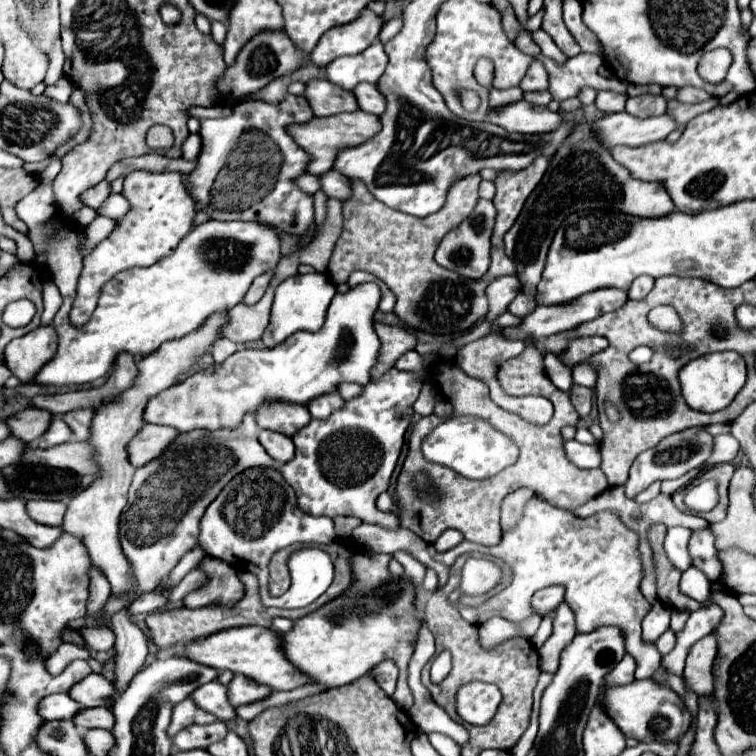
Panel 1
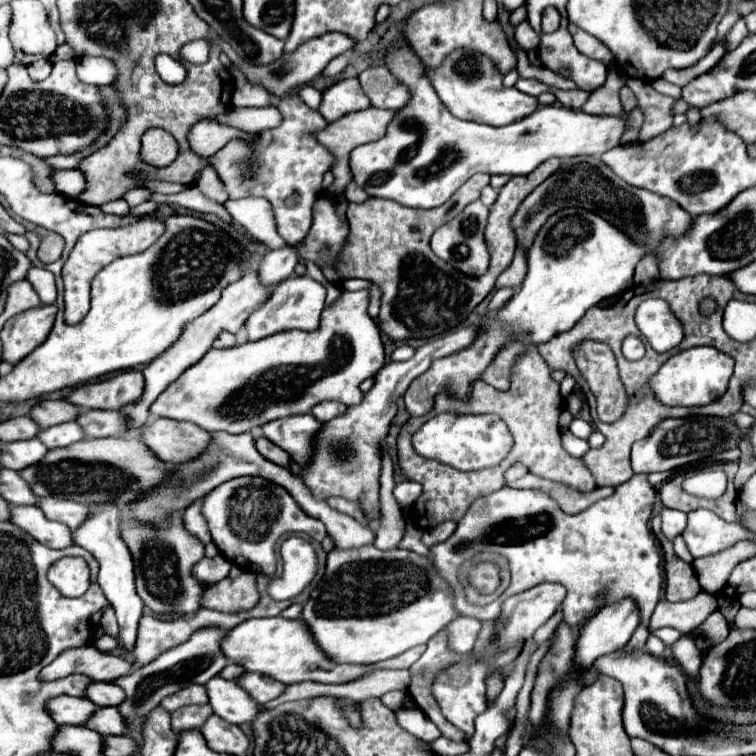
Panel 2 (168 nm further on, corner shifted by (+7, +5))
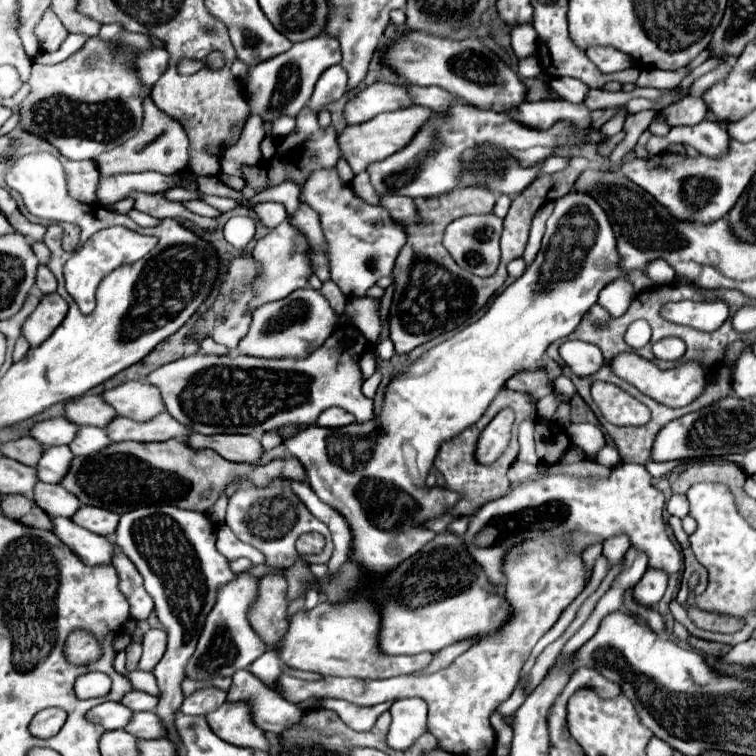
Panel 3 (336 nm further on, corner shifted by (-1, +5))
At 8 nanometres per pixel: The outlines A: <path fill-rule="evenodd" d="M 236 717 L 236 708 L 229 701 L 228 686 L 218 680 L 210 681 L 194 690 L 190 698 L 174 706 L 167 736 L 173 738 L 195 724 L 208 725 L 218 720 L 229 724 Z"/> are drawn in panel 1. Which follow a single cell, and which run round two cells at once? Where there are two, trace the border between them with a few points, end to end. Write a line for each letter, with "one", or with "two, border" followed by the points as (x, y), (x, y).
A: two, border (190, 698), (204, 710), (210, 712), (217, 720)

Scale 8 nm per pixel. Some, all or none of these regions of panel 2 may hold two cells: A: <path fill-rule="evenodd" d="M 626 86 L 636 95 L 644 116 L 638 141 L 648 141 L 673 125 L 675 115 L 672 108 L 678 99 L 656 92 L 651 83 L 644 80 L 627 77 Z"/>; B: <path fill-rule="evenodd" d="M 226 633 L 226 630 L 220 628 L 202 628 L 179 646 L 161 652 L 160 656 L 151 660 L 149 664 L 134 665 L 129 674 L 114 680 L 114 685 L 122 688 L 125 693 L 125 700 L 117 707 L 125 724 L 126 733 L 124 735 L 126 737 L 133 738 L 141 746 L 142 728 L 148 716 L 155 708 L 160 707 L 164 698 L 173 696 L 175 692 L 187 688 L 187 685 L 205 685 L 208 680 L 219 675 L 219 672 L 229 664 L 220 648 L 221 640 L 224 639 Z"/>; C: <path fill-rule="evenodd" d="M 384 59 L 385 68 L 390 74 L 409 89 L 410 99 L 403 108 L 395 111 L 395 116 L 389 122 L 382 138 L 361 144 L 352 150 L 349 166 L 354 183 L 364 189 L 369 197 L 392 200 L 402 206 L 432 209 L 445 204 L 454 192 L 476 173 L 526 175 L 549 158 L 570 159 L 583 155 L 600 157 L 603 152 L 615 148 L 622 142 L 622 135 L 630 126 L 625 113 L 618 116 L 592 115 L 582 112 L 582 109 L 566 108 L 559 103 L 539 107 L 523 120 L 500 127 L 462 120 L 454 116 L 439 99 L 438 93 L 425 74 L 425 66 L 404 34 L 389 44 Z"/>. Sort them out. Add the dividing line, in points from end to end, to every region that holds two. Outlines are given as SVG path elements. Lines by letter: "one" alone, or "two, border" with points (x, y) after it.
A: one
B: one
C: one

